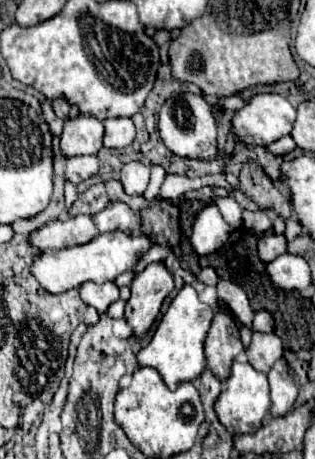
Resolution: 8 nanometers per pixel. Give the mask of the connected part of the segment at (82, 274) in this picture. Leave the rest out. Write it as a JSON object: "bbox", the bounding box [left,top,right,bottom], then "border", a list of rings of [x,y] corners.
{"bbox":[31,230,153,294],"border":[[[115,230],[115,232],[99,234],[93,240],[89,240],[87,244],[63,248],[57,252],[43,252],[43,254],[35,256],[33,264],[31,264],[31,274],[51,294],[79,288],[83,282],[89,282],[89,280],[95,284],[103,284],[107,280],[115,280],[121,272],[131,270],[133,264],[139,260],[139,256],[143,252],[147,252],[147,248],[151,248],[151,246],[153,246],[153,242],[143,234],[127,236],[125,232]]]}

